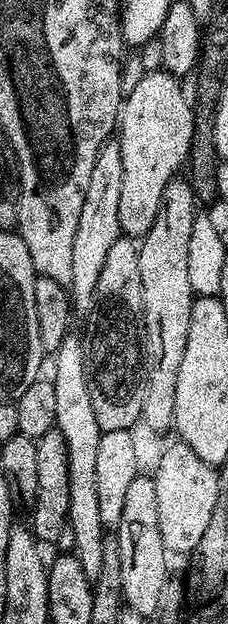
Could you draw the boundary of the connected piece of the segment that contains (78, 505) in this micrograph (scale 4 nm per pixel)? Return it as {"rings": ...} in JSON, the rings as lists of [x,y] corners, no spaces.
{"rings":[[[71,335],[64,339],[58,348],[54,361],[52,380],[56,391],[55,426],[64,437],[67,445],[68,465],[68,525],[76,538],[73,555],[80,559],[80,567],[88,579],[93,582],[100,575],[100,566],[104,563],[104,539],[107,530],[100,523],[100,507],[96,496],[96,454],[100,448],[102,428],[96,423],[96,411],[92,411],[92,399],[88,395],[86,382],[86,359],[80,348],[77,336]]]}

